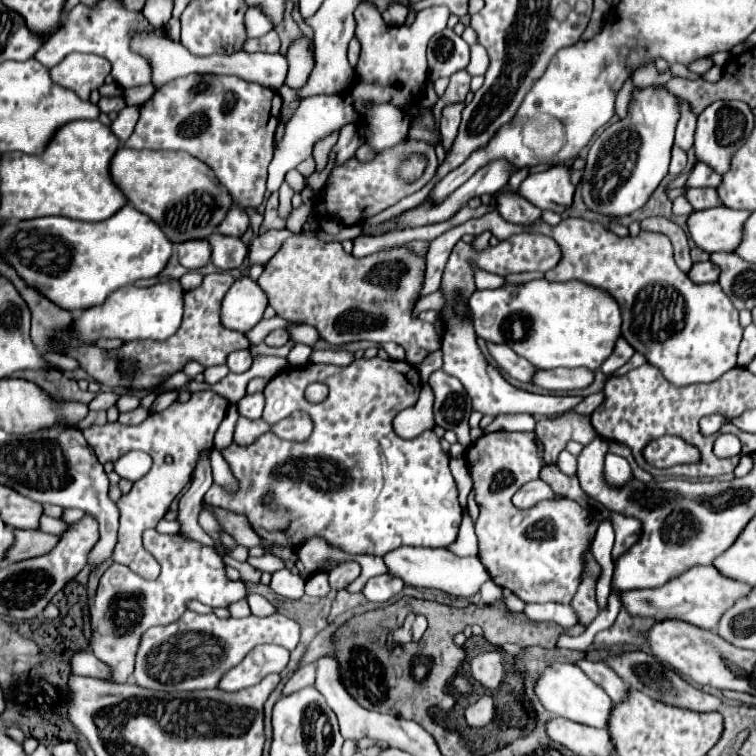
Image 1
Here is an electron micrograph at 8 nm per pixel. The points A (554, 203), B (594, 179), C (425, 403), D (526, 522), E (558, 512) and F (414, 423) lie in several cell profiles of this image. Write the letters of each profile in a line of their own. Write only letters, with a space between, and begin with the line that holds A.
A
B
C F
D E

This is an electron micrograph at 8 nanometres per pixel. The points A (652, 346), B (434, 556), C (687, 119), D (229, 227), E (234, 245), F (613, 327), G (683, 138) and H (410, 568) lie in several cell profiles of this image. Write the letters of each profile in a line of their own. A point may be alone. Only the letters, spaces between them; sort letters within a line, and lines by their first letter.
A
B H
C G
D
E
F

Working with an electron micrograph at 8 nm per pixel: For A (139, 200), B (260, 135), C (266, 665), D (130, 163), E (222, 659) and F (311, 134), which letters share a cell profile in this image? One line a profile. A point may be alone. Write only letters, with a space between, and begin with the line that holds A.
A D
B
C
E
F

